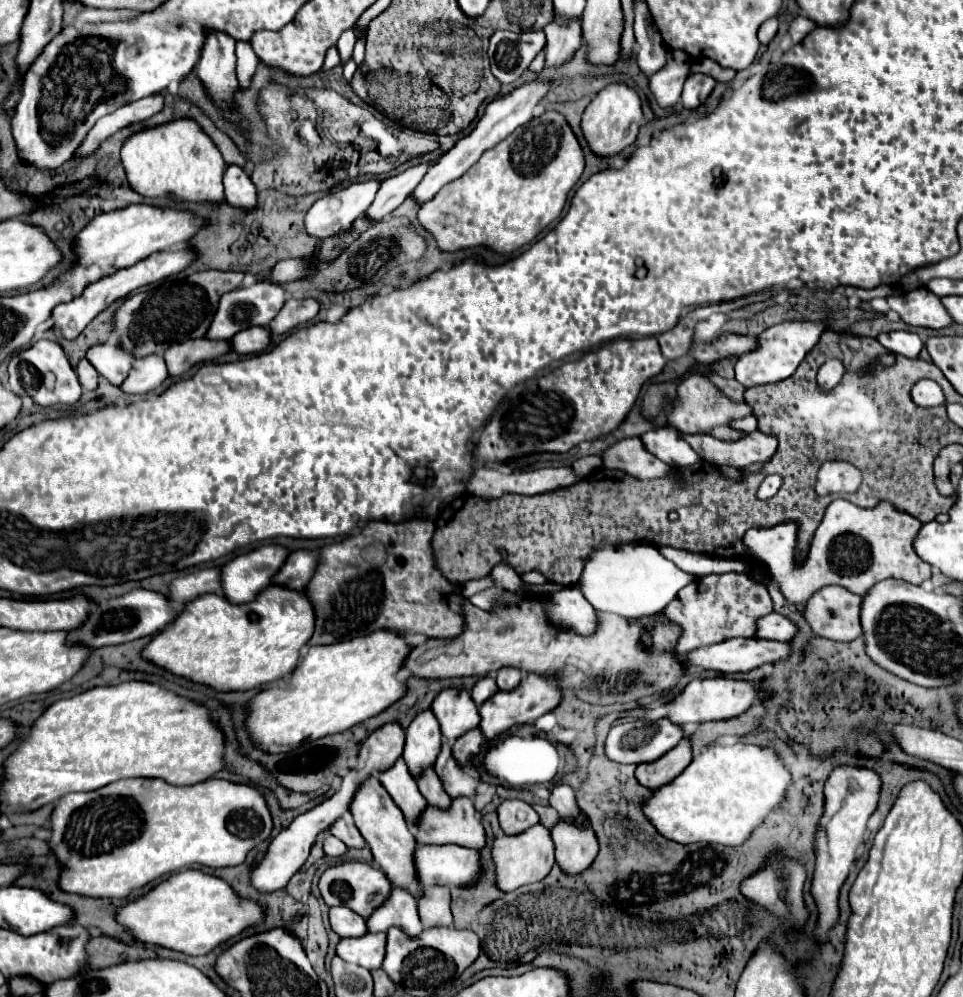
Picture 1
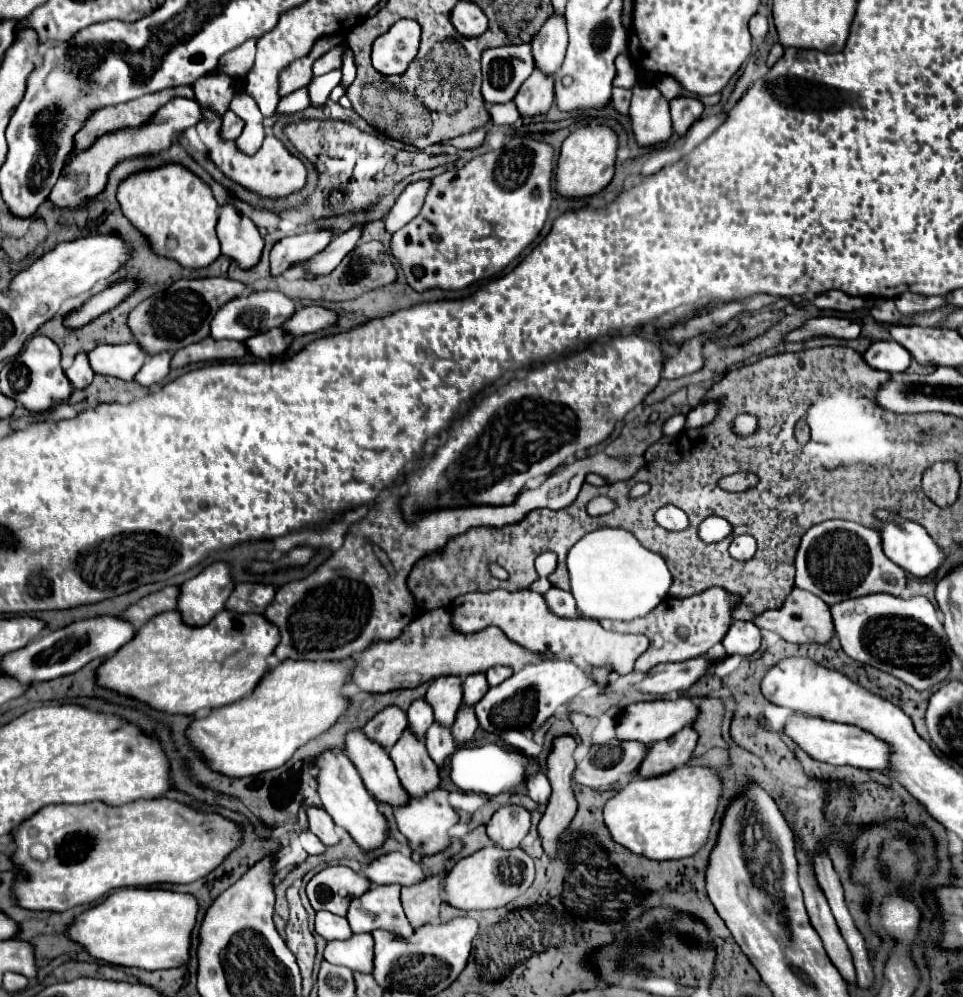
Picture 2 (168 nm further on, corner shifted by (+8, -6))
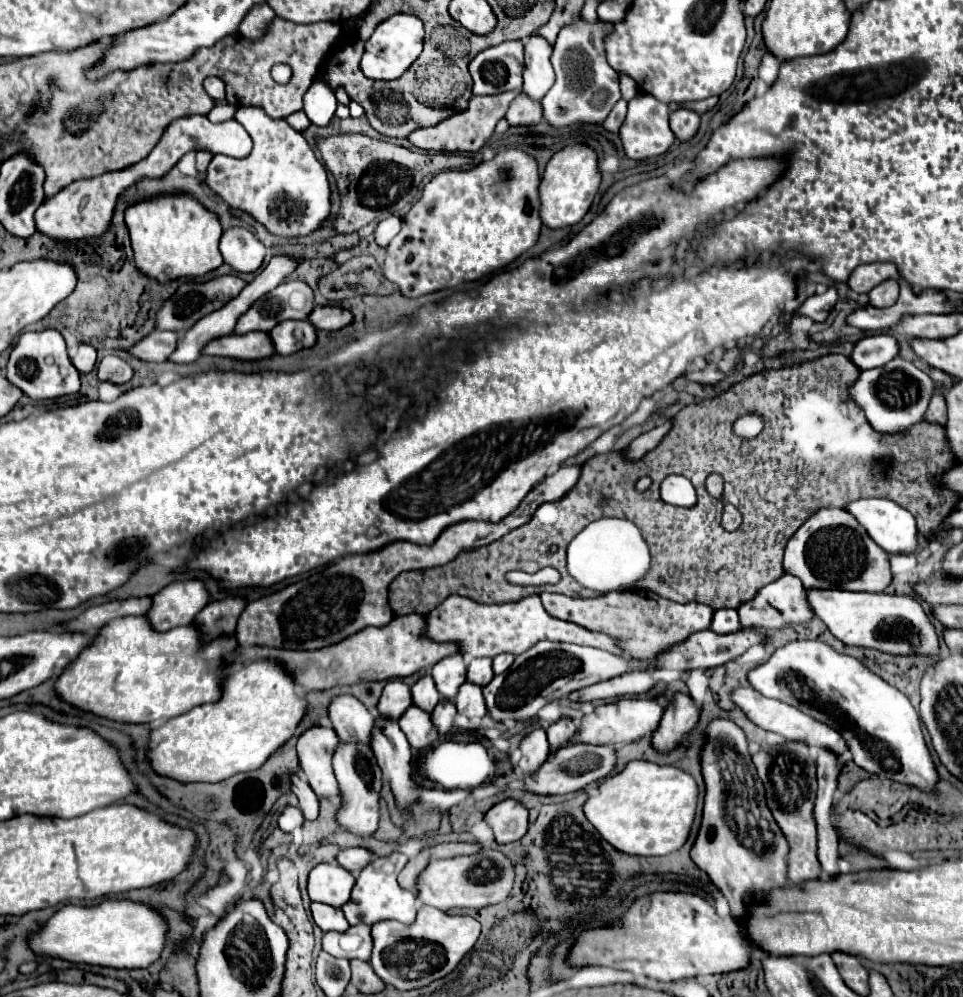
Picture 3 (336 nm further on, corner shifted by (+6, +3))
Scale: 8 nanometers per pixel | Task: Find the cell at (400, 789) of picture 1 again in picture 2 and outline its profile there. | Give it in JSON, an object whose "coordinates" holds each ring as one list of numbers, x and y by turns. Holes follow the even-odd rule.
{"coordinates":[[350,731,346,753,356,765,366,789,374,795,374,799,390,807,402,807,408,803,410,795,408,791,404,793,404,787,400,787,394,763,384,747,366,739,362,731]]}

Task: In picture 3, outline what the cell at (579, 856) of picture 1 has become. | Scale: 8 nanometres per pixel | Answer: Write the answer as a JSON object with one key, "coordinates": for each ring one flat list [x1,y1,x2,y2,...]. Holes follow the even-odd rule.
{"coordinates":[[562,716,558,722,554,722,548,730,548,742,550,742,550,746,556,750,558,746,564,746,564,744,568,744,568,740,574,736,574,732,576,732,576,724,574,724,574,720,572,718,568,718,568,716]]}

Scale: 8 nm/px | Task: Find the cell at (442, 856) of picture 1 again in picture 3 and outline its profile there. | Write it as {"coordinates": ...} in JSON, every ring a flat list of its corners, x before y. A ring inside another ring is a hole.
{"coordinates":[[346,848,336,854,336,862,348,872,360,872,370,862,370,852,366,848]]}

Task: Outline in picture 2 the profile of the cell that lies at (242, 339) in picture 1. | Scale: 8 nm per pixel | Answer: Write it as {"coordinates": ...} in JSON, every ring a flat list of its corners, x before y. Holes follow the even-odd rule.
{"coordinates":[[280,327,272,329,272,331,266,331,266,333,260,333,260,335,254,335,252,339,246,339,244,343,250,349,250,353,258,359,278,357,288,347,288,343,284,341,284,331]]}

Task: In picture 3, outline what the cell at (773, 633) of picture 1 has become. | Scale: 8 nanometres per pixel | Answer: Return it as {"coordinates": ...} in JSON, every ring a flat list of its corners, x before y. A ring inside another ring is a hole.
{"coordinates":[[716,610,712,624,710,624,710,630,718,632,718,634,730,634,734,630,740,630,736,610]]}

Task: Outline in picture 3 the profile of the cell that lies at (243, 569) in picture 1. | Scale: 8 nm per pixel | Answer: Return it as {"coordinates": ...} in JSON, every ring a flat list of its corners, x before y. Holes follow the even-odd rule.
{"coordinates":[[176,580,152,596,152,608,146,618,154,630,170,630,174,626,188,626,204,606,208,592,200,580]]}

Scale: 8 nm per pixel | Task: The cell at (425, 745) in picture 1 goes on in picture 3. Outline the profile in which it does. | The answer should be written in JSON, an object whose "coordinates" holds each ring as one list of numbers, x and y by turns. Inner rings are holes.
{"coordinates":[[430,674,422,676,422,678,412,686,412,700,414,700,416,706,420,706,420,708,426,710,426,712,432,712,432,710,434,710,434,706,436,706,438,700,440,700,440,694,438,694,438,690,436,690,434,680,432,680]]}

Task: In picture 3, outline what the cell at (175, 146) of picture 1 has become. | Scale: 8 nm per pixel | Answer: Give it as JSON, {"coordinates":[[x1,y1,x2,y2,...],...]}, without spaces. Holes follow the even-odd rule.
{"coordinates":[[166,194,166,196,158,196,154,200,134,204,126,210,126,226,130,230,130,242,132,242,134,262,136,262,138,272,144,274,146,278,154,278,158,284,168,284,178,278,202,278,204,274,208,274,224,264,222,254,218,250,222,226,218,222,216,214,208,212,192,196]]}

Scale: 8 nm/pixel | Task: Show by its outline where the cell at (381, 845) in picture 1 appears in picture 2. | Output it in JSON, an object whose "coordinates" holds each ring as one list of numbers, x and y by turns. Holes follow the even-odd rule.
{"coordinates":[[326,751,320,755,318,763,318,793,322,799,322,807,328,811,328,815,334,819,334,823,350,833,350,837,360,845,364,851,376,851,380,849,388,839,388,819,378,809,378,801,368,793,364,787,354,763,344,753]]}

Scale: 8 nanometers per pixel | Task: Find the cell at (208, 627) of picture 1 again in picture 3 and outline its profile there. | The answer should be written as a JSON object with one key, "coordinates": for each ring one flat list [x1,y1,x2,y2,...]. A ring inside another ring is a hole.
{"coordinates":[[146,616,114,618,106,622,96,634,98,642,94,642,90,650,82,650,82,654,78,654,78,662,62,670,54,682,54,692,58,698,78,710,124,724,150,724,160,718,174,718,186,710,192,710,194,706,218,700,222,680,216,676,216,672,224,668,224,654,238,646,236,638,218,638,210,644,204,644,200,630,194,624,172,628,168,632,154,632]]}

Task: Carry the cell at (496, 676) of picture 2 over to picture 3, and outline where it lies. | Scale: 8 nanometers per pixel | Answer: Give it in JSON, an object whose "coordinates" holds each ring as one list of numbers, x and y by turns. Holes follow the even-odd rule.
{"coordinates":[[498,654,494,658,494,674,502,674,514,662,514,654]]}

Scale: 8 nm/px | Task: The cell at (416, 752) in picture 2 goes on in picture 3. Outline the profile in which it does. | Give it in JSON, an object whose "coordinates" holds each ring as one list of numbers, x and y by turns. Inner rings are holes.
{"coordinates":[[414,704,398,718,398,724,414,752,424,752,434,744,434,740,438,740,438,730,434,730,432,714]]}

